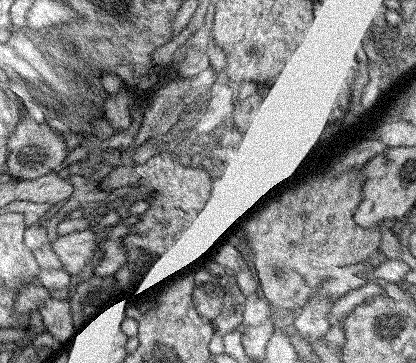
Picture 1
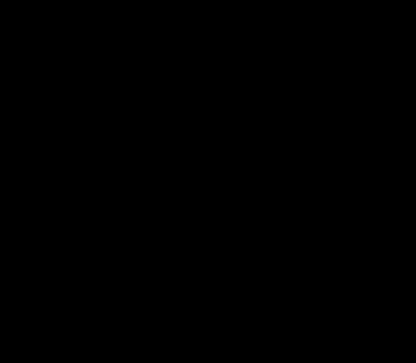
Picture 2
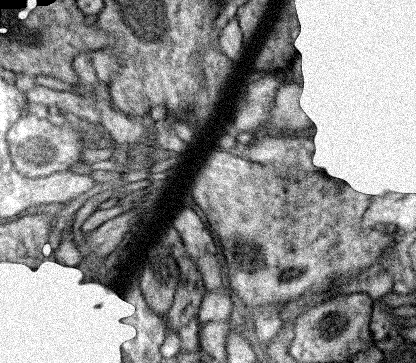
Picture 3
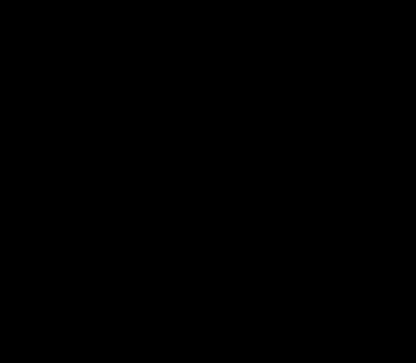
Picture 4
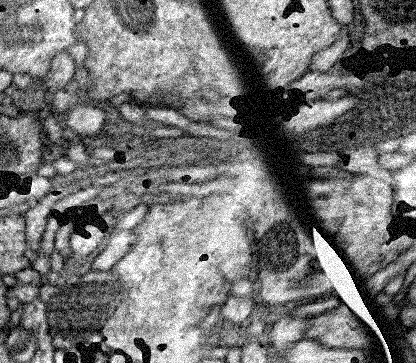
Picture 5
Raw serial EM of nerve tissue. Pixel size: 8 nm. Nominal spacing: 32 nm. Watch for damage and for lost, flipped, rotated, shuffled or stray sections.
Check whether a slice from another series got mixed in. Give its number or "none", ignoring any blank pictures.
none

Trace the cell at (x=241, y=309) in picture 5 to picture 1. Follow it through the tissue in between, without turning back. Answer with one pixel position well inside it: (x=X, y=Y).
(x=257, y=308)

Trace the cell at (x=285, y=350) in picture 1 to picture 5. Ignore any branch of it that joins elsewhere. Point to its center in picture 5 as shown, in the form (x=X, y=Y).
(x=253, y=356)

